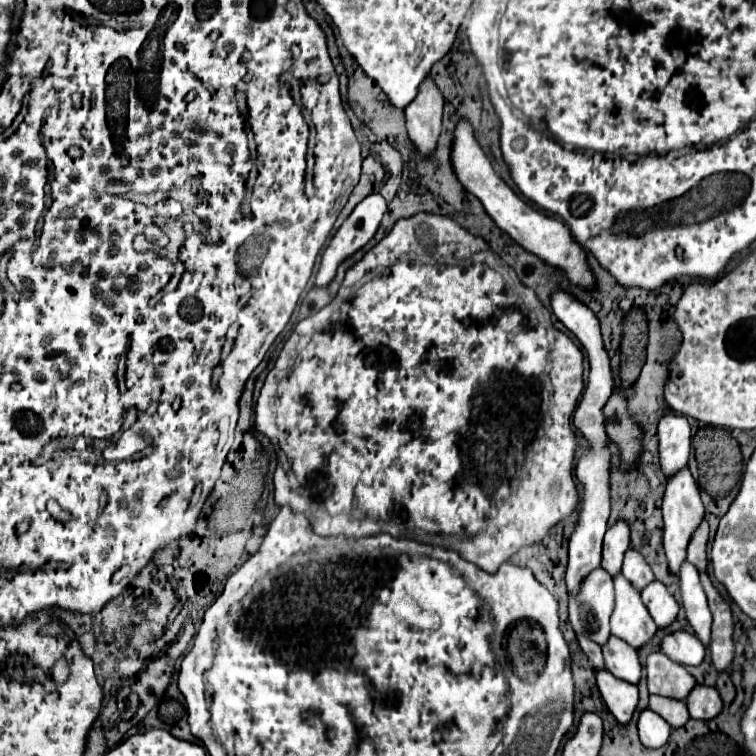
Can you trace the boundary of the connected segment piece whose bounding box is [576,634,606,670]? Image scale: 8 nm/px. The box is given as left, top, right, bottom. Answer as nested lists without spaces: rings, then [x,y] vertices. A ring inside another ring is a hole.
[[[578,634],[576,638],[578,638],[578,642],[580,642],[580,648],[582,648],[584,654],[588,656],[592,668],[594,668],[594,670],[606,670],[604,656],[602,656],[602,648],[600,648],[596,642],[592,642],[588,636],[584,636],[584,634]]]

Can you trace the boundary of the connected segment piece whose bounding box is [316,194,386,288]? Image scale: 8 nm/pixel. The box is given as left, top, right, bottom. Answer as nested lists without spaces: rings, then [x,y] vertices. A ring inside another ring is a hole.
[[[370,194],[370,196],[366,196],[366,198],[354,208],[354,212],[344,220],[344,224],[338,228],[338,232],[334,234],[334,238],[330,240],[330,244],[326,246],[326,250],[324,250],[324,254],[322,254],[322,264],[320,264],[320,270],[318,270],[318,274],[316,274],[316,288],[326,288],[326,286],[334,280],[338,266],[340,266],[346,258],[350,258],[354,252],[358,252],[360,248],[364,248],[364,246],[372,240],[372,236],[376,234],[376,230],[378,230],[378,226],[380,226],[380,220],[382,220],[384,212],[386,212],[386,200],[384,200],[380,194]]]

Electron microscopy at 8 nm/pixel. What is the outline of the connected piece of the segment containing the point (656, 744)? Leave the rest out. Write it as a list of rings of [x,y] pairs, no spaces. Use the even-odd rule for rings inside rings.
[[[644,710],[638,718],[638,732],[640,732],[640,742],[646,748],[660,748],[668,742],[670,738],[670,724],[662,720],[662,716],[654,714],[652,710]]]

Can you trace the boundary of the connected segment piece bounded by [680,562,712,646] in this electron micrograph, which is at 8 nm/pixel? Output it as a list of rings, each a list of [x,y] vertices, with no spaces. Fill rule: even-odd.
[[[684,562],[684,568],[680,570],[680,592],[682,592],[682,602],[684,602],[684,610],[686,610],[690,626],[694,628],[702,644],[710,646],[712,612],[708,608],[706,594],[700,584],[700,576],[696,568],[688,562]]]

